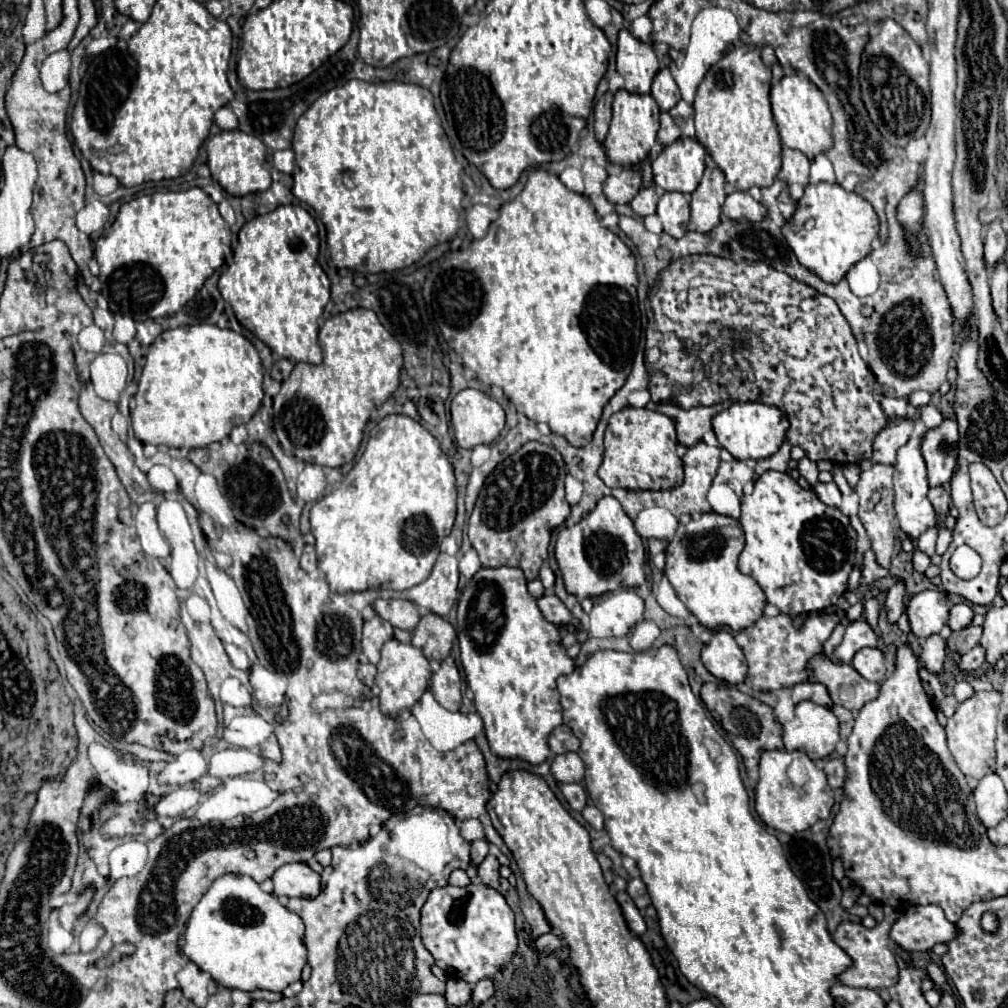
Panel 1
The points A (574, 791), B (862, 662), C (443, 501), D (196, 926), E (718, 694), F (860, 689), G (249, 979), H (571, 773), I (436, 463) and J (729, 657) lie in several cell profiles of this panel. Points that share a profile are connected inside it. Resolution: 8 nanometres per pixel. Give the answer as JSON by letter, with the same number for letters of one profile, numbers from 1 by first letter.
{"A":1,"B":2,"C":3,"D":4,"E":5,"F":6,"G":4,"H":7,"I":3,"J":8}

